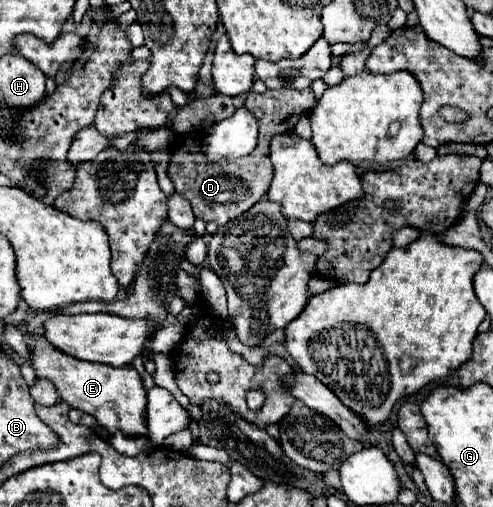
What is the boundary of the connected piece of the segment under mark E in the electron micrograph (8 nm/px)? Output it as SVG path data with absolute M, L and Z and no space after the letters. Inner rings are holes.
M40 334L32 336L32 340L32 366L36 370L36 378L50 380L60 392L62 402L86 414L92 414L98 424L104 426L110 434L122 432L130 438L146 436L146 390L142 386L140 374L134 370L132 364L122 368L106 368L104 364L74 360L72 356L58 352Z

